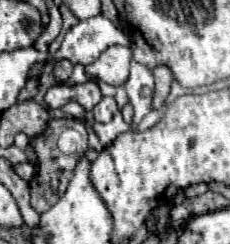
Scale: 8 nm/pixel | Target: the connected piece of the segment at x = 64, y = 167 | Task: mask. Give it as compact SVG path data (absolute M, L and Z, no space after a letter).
M50 118L50 124L46 124L46 130L34 136L30 142L38 156L38 174L34 174L34 178L30 180L30 206L38 214L42 214L50 210L50 206L64 194L80 156L88 150L88 132L86 132L84 120Z

